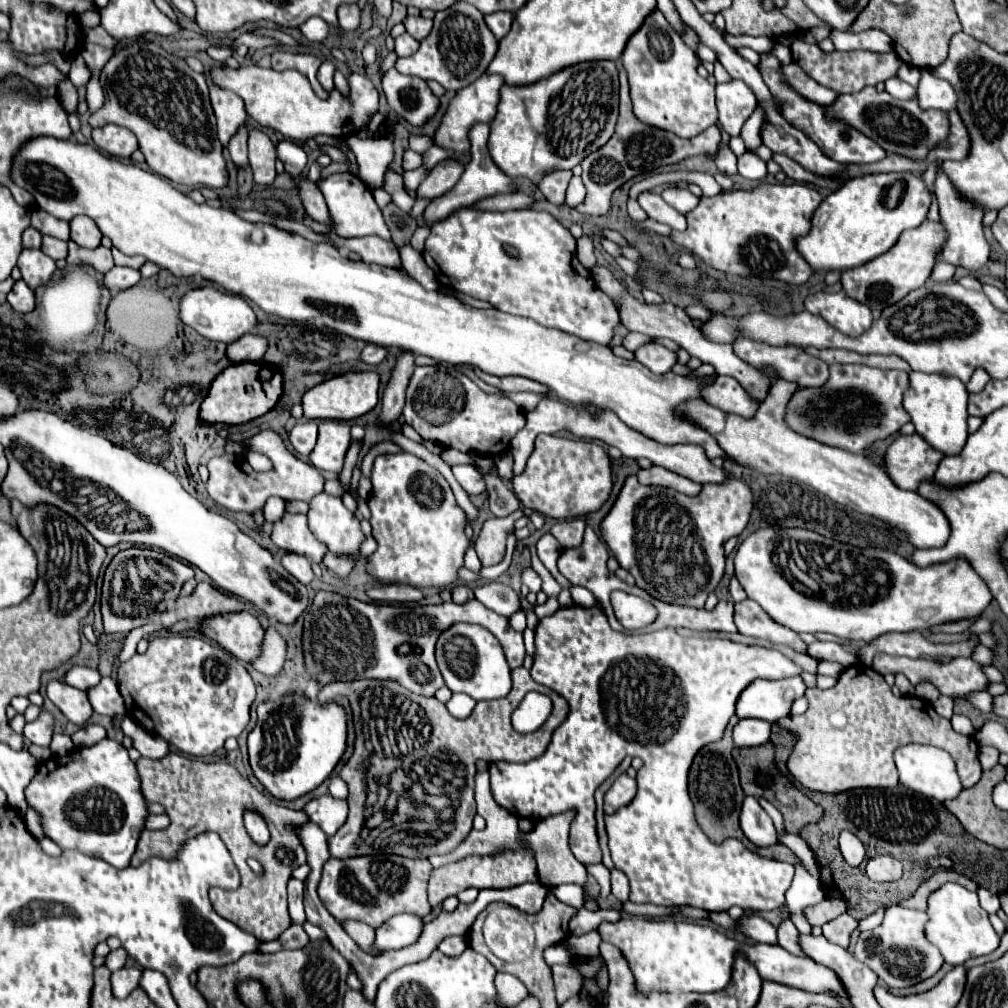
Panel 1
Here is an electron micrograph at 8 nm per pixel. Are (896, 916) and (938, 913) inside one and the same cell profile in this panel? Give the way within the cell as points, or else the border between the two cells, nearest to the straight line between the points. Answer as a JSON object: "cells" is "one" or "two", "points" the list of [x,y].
{"cells":"two","points":[[926,912],[928,921],[926,926],[924,926],[924,934],[929,943],[939,948],[944,963]]}

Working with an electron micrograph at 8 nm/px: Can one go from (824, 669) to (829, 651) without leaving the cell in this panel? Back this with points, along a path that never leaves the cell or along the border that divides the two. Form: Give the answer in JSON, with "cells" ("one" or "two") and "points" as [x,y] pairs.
{"cells":"two","points":[[820,662],[832,661],[834,663],[840,663],[840,665],[844,666],[844,669]]}

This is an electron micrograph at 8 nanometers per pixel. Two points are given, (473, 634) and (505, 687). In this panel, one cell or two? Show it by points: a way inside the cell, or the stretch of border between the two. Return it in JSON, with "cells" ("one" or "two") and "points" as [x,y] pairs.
{"cells":"one","points":[[491,661]]}

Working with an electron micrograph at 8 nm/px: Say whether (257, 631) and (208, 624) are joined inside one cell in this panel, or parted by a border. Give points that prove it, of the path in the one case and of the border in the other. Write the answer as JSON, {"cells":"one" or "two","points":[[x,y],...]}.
{"cells":"one","points":[[231,625]]}

